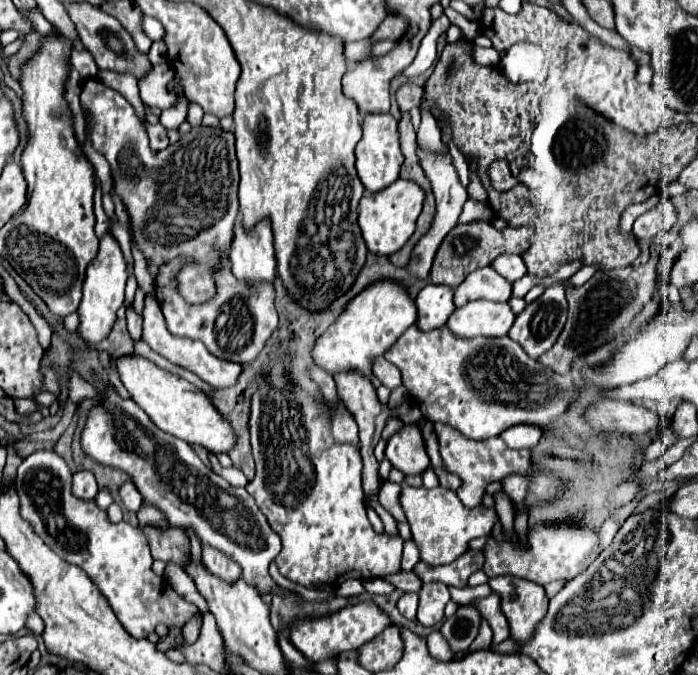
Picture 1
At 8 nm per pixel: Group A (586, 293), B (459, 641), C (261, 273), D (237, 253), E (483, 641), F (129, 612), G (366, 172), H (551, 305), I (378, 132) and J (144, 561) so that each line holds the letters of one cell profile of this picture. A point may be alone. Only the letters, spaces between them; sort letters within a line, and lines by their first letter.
A
B
C D
E
F J
G I
H

